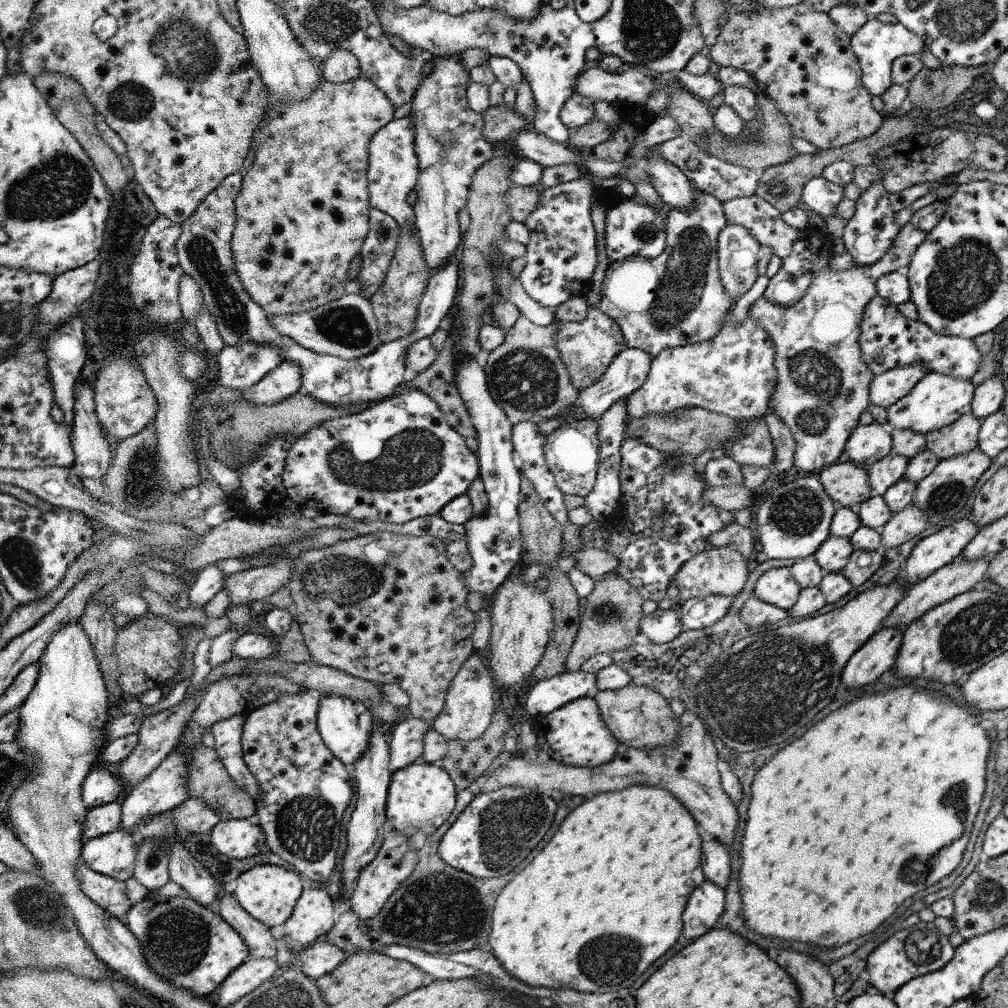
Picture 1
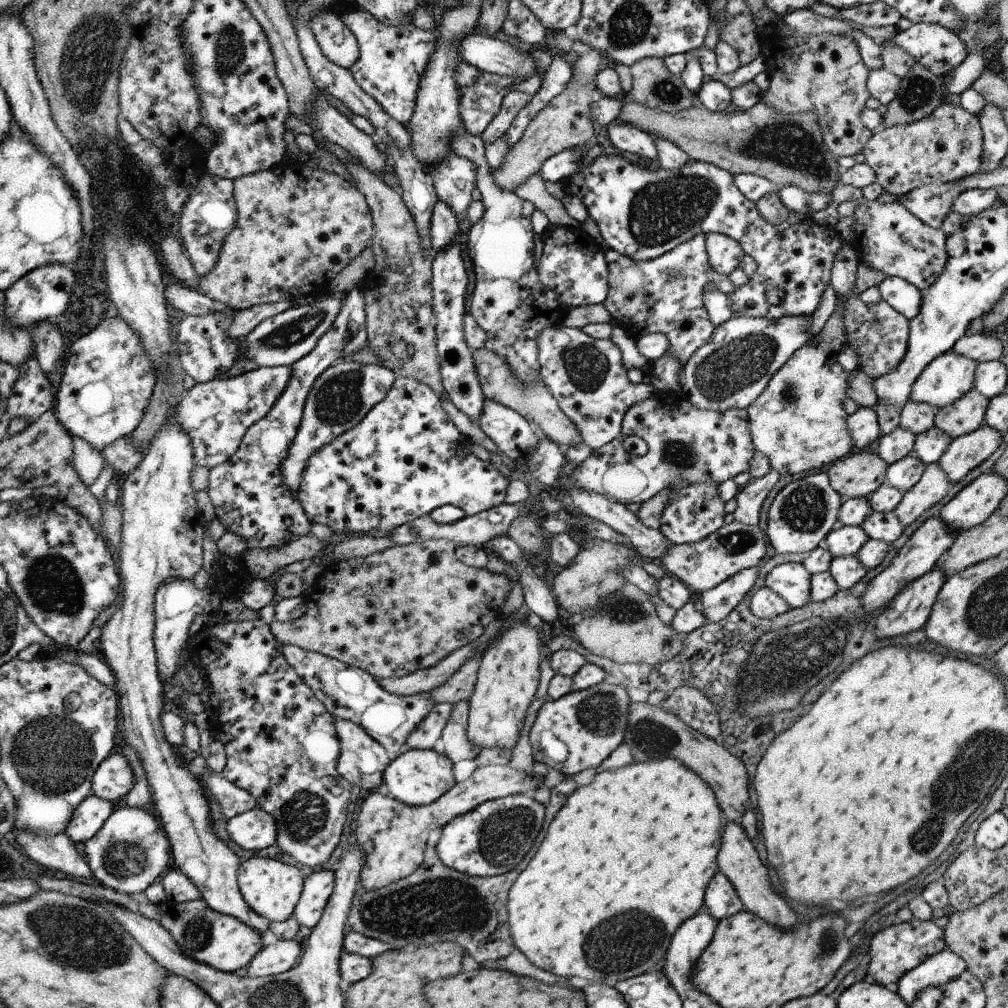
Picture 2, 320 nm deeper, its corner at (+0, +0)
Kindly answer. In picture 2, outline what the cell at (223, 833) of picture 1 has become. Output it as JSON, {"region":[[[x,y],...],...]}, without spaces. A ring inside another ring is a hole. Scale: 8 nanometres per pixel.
{"region":[[[254,808],[227,820],[226,835],[246,850],[262,850],[278,841],[278,823],[263,808]]]}

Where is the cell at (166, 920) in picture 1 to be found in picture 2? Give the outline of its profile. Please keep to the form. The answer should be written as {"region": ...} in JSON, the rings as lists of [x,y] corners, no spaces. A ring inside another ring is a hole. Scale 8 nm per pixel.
{"region":[[[203,898],[189,903],[175,903],[165,900],[158,905],[161,910],[160,922],[179,943],[184,954],[205,962],[218,970],[242,973],[262,950],[262,938],[247,923],[234,916],[214,910]]]}

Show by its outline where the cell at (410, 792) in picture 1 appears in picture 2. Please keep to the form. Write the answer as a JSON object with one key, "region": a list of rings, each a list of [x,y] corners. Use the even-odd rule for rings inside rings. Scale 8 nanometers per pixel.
{"region":[[[406,749],[398,754],[386,768],[386,783],[389,795],[408,806],[429,805],[438,800],[455,785],[453,762],[433,749]]]}

